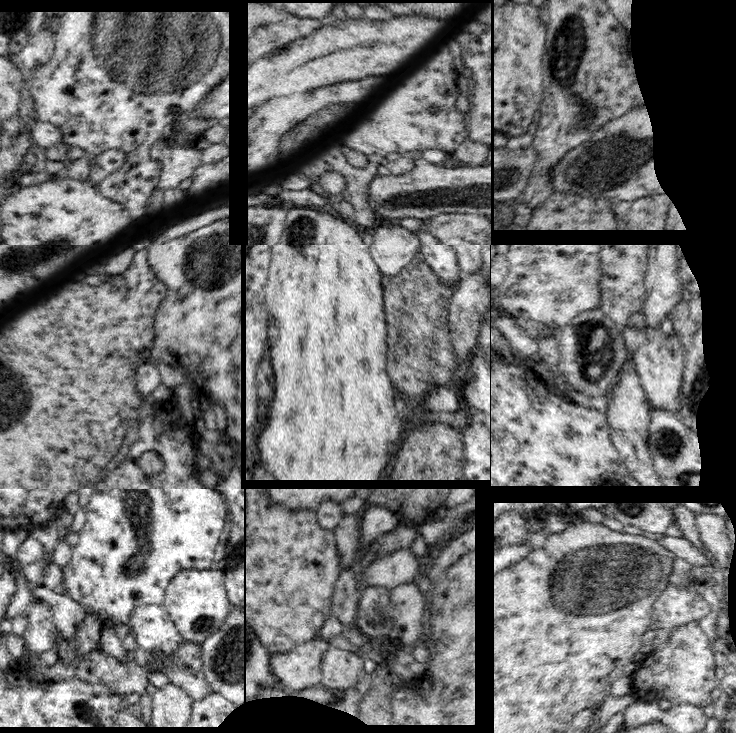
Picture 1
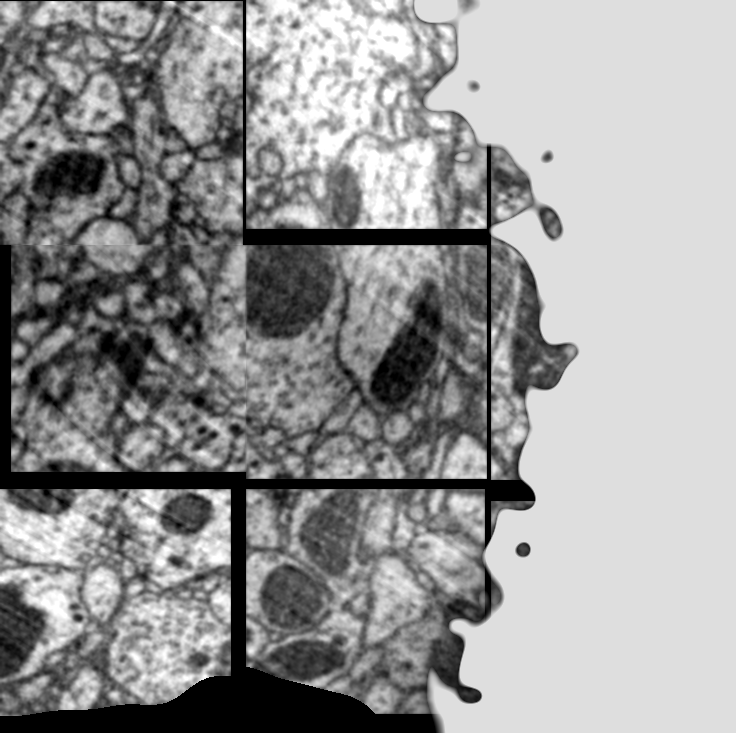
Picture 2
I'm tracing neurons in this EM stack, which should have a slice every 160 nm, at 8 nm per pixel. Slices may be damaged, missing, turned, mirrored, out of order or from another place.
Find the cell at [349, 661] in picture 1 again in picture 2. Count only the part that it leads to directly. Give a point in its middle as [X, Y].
[398, 599]

